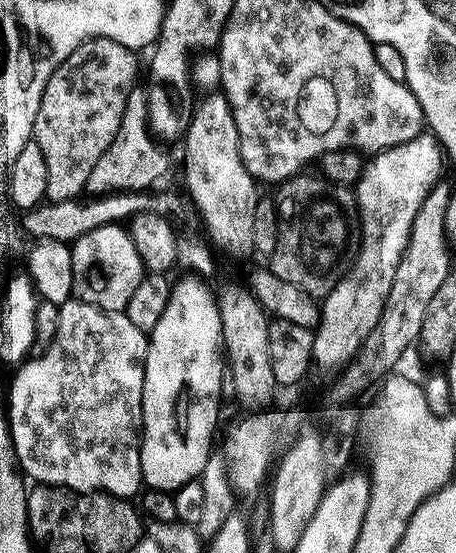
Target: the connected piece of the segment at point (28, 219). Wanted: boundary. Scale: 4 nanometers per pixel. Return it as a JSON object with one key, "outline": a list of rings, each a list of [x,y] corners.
{"outline":[[[116,192],[92,197],[91,202],[83,200],[70,202],[52,202],[40,204],[34,210],[26,211],[22,215],[23,226],[34,239],[53,238],[66,244],[74,244],[85,232],[93,232],[93,228],[101,228],[112,224],[123,224],[130,219],[132,214],[140,214],[145,210],[154,210],[156,214],[170,215],[170,210],[175,206],[175,198],[171,194],[155,194],[150,198],[147,192]]]}

